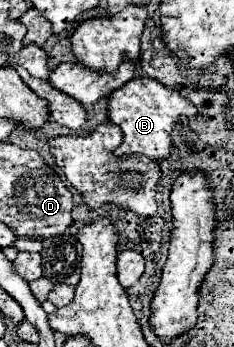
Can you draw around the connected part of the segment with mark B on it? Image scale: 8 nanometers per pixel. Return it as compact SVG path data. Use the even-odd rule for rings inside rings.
M147 75L135 77L117 91L111 91L107 109L109 109L109 119L123 129L123 143L113 153L117 157L129 153L141 153L155 161L169 155L173 145L171 131L177 125L177 121L185 121L197 115L197 109L191 105L189 99L181 97L175 89L169 89L157 79L151 79Z

